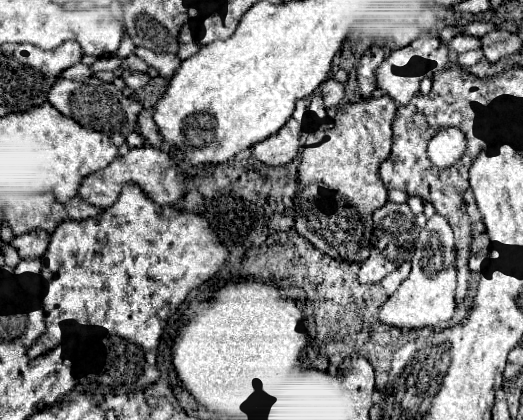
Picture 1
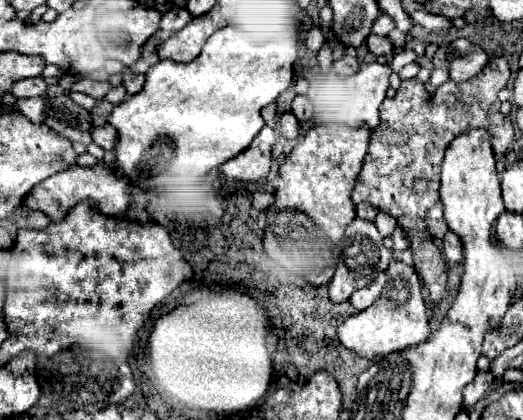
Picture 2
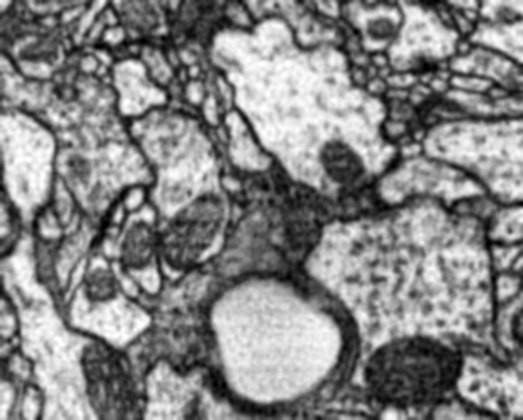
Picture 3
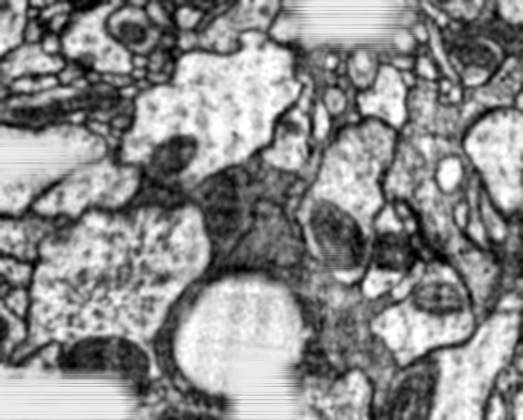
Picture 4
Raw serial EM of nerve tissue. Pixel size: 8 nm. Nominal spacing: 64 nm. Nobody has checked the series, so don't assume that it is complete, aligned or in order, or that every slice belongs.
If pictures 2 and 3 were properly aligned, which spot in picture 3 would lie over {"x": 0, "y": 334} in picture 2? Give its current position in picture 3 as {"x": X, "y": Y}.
{"x": 494, "y": 325}

